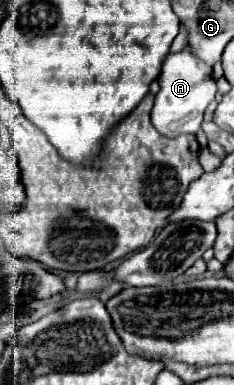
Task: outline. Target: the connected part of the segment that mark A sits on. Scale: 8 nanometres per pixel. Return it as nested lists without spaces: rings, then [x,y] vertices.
[[[188,48],[178,54],[168,54],[162,64],[162,74],[158,76],[160,92],[156,94],[152,108],[152,126],[166,138],[176,138],[182,134],[196,134],[202,122],[202,114],[206,106],[214,100],[216,80],[212,78],[212,68],[208,68],[202,60],[196,60]]]

